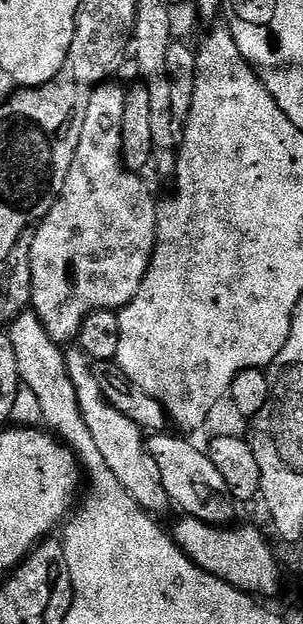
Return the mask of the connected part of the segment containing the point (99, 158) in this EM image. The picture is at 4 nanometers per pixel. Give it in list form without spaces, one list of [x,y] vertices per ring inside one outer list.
[[[108,82],[106,84],[101,84],[97,90],[93,90],[93,98],[89,98],[89,110],[85,110],[85,126],[81,126],[81,142],[77,142],[77,154],[73,158],[73,166],[69,170],[69,178],[65,178],[65,190],[61,195],[59,195],[59,201],[52,206],[49,210],[49,214],[41,221],[41,223],[34,229],[31,236],[31,265],[33,266],[33,290],[31,291],[31,308],[39,316],[39,320],[45,326],[45,330],[49,334],[49,338],[54,340],[56,344],[60,346],[67,346],[72,343],[78,337],[81,326],[85,322],[85,318],[91,312],[101,312],[104,310],[118,310],[123,308],[129,302],[133,302],[133,298],[137,294],[137,290],[141,290],[141,282],[145,282],[147,276],[147,271],[151,265],[151,259],[155,253],[155,243],[159,240],[159,235],[157,234],[157,218],[159,217],[159,204],[155,196],[151,193],[151,188],[142,180],[140,173],[138,171],[132,170],[126,167],[123,163],[123,127],[125,126],[125,102],[127,101],[127,88],[118,82]]]

